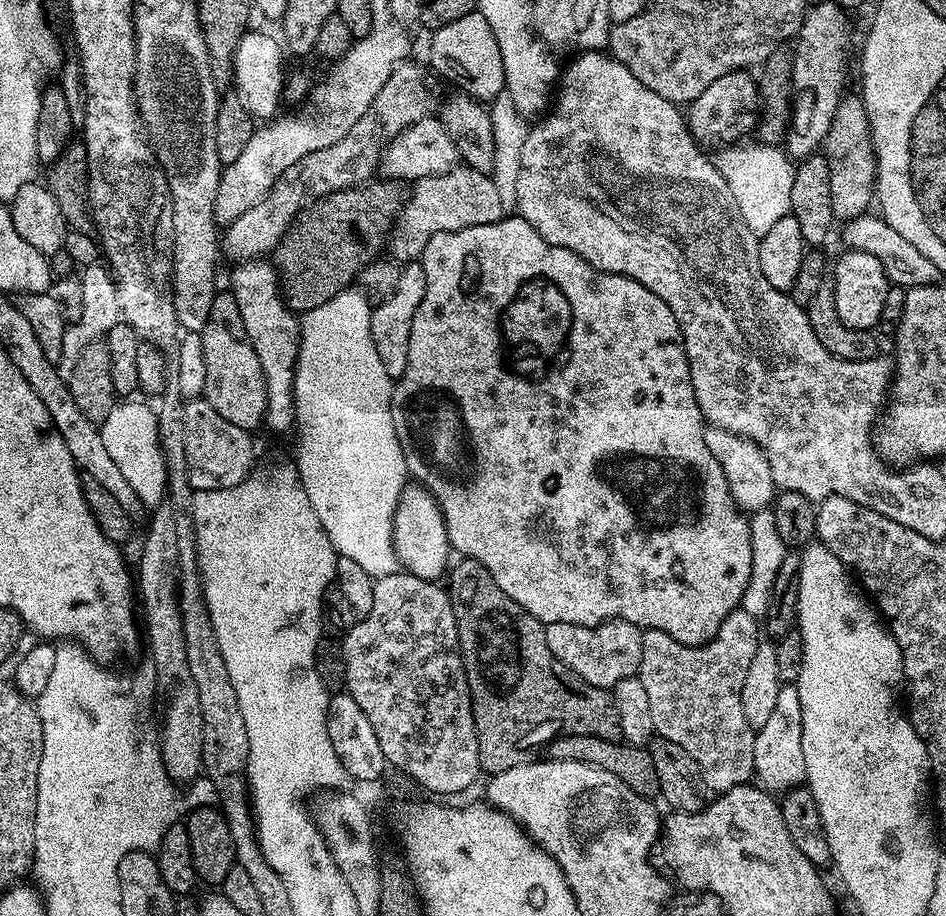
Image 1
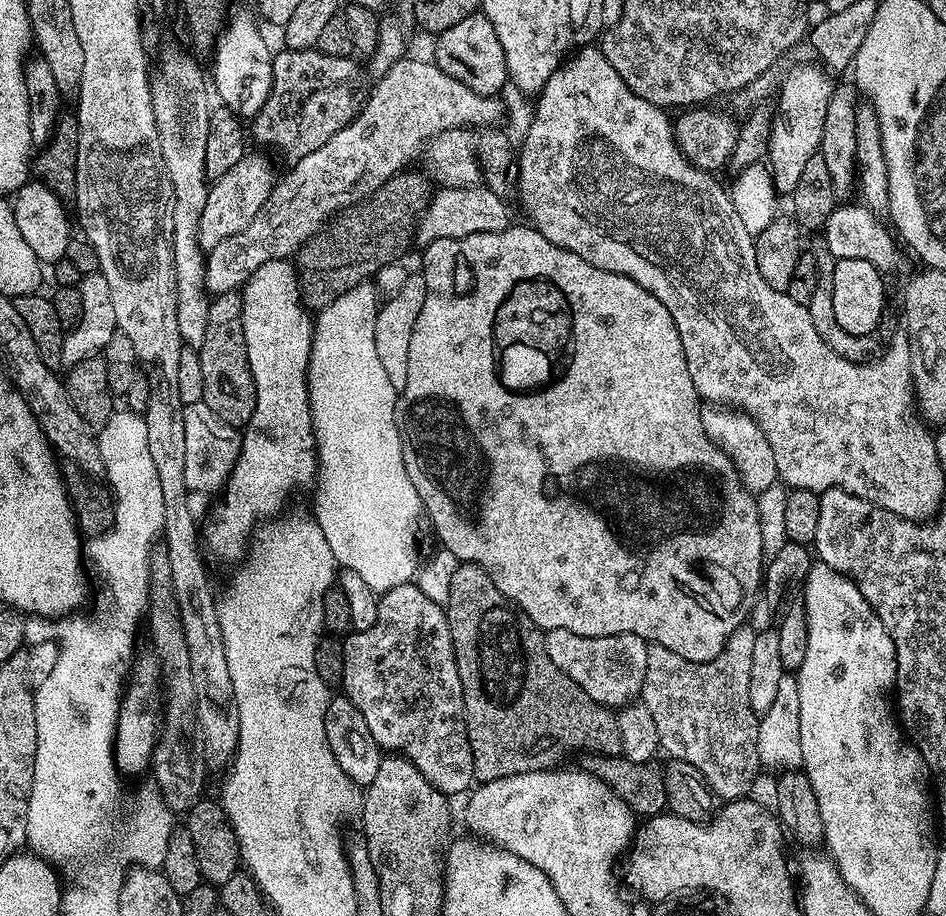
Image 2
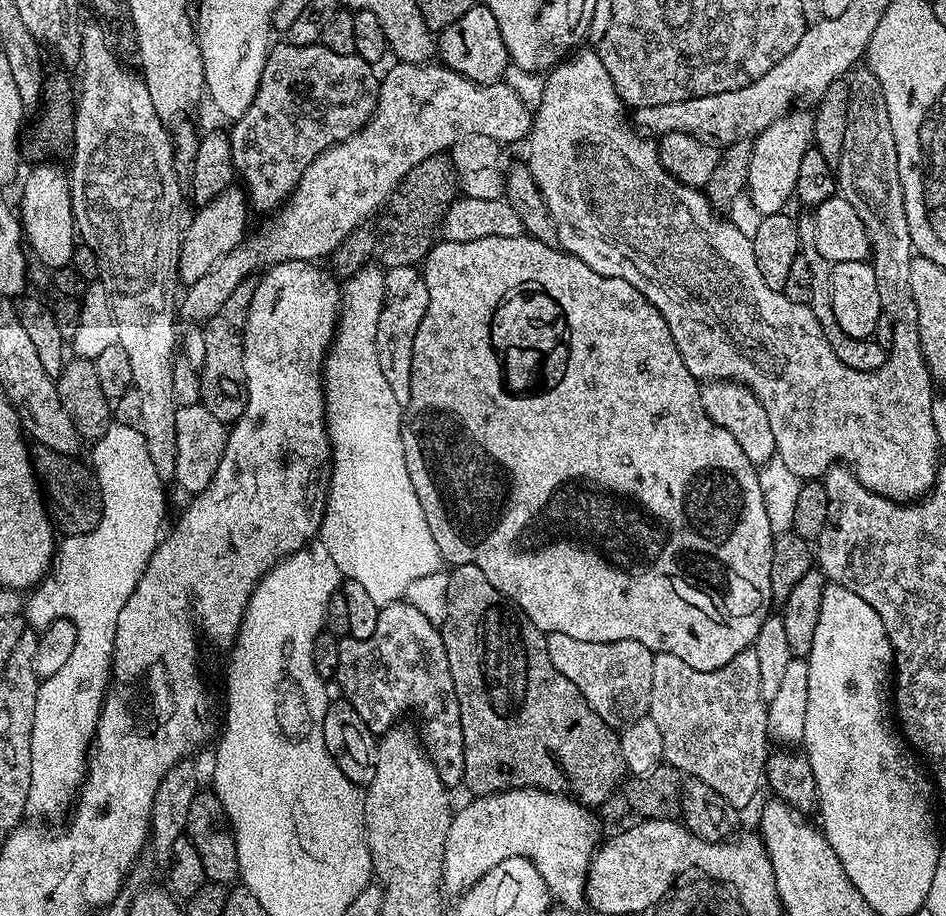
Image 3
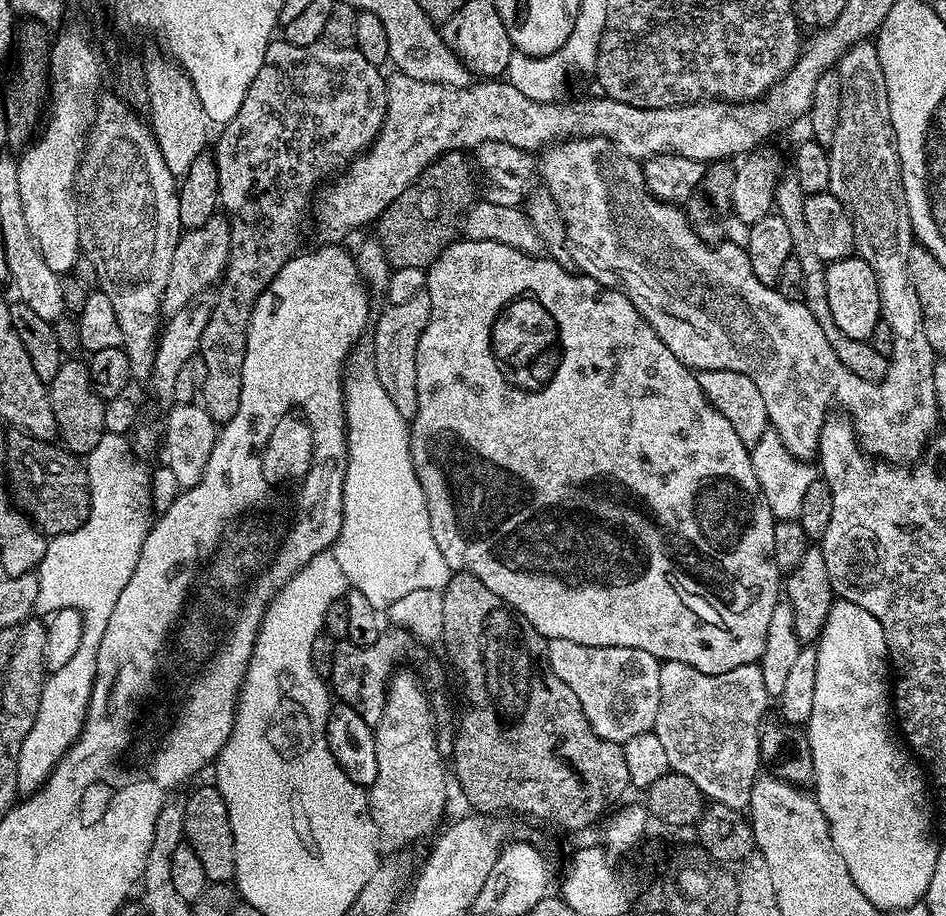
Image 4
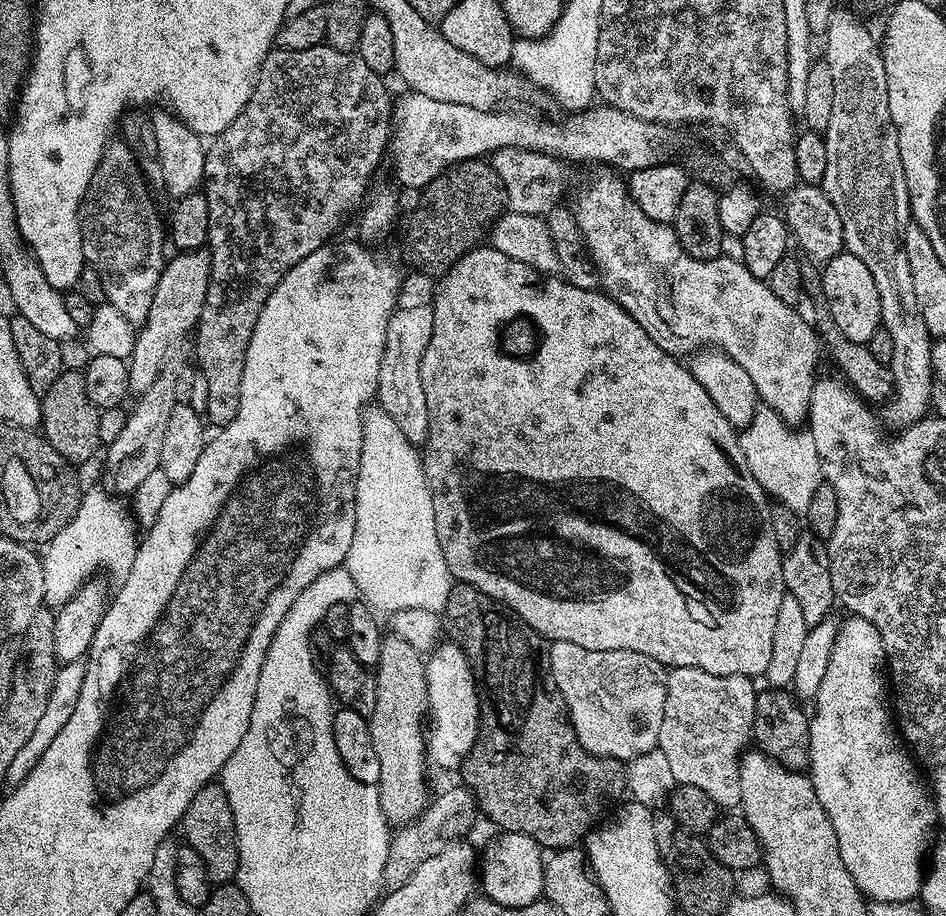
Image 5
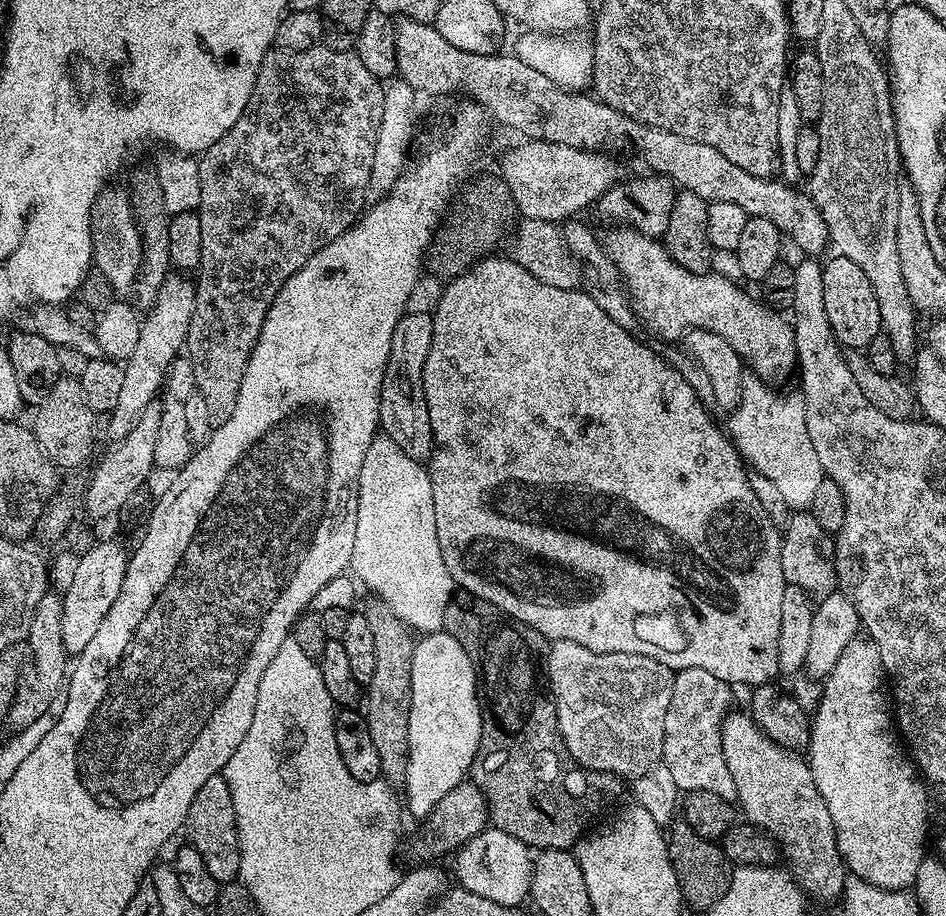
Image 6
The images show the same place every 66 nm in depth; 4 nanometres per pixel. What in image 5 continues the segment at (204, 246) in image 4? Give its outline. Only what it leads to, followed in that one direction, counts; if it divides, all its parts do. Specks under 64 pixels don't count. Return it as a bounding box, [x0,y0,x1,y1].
[128,251,212,394]

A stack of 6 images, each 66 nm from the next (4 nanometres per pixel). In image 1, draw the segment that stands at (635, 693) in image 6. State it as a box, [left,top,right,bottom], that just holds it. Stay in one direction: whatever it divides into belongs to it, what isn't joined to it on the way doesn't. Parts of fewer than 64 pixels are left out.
[544,620,642,690]

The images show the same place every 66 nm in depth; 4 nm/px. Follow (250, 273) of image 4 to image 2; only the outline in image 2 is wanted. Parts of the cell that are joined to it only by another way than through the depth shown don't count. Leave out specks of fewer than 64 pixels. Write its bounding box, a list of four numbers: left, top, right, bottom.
[198,48,365,430]

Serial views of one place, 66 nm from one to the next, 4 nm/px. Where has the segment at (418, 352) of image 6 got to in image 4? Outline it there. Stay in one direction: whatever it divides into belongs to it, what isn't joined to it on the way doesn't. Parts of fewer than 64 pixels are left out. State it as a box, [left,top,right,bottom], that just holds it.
[370,291,430,418]

